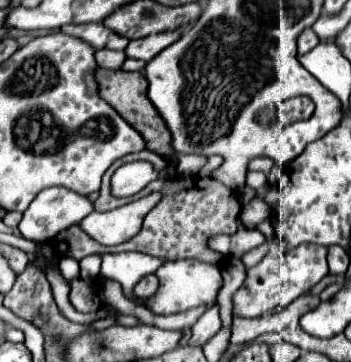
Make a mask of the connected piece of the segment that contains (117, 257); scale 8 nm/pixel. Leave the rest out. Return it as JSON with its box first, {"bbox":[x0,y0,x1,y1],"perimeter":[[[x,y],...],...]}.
{"bbox":[102,252,164,306],"perimeter":[[[122,252],[122,254],[104,254],[102,256],[102,276],[114,278],[122,284],[124,294],[130,299],[146,306],[143,298],[132,296],[134,284],[146,274],[156,272],[164,264],[164,258],[146,256],[140,252]]]}

